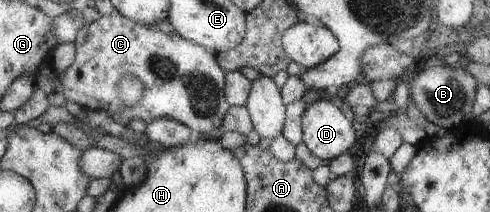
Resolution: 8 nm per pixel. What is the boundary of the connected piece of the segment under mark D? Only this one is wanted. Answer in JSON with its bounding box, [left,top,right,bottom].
[301,99,355,160]

